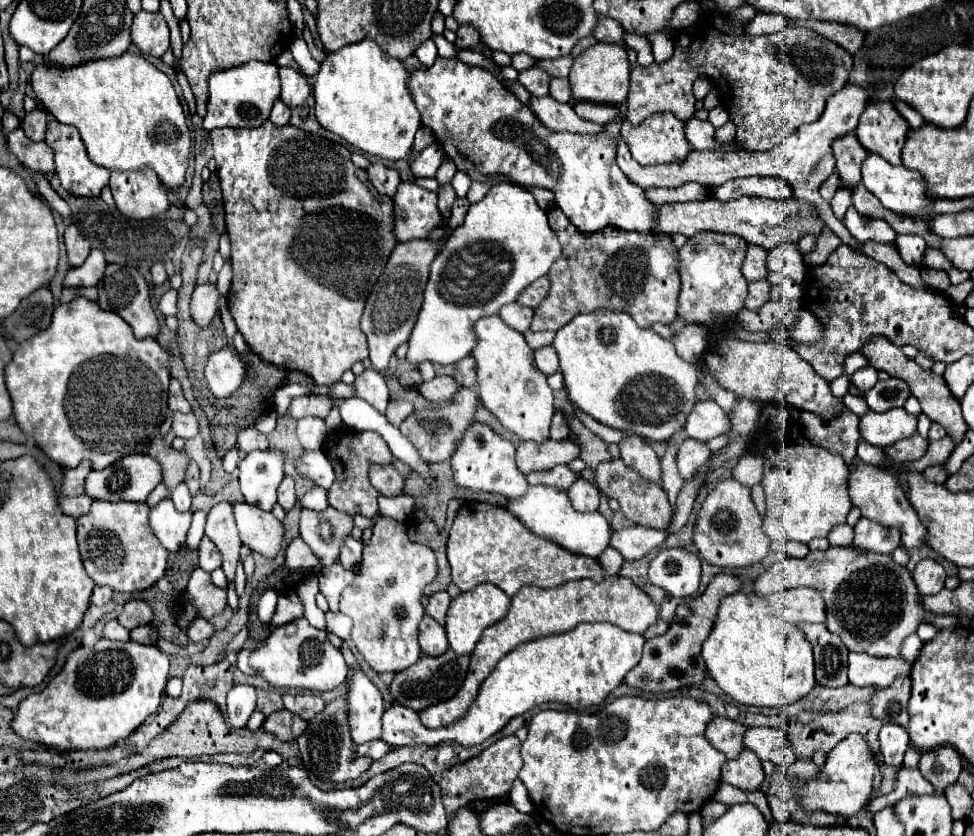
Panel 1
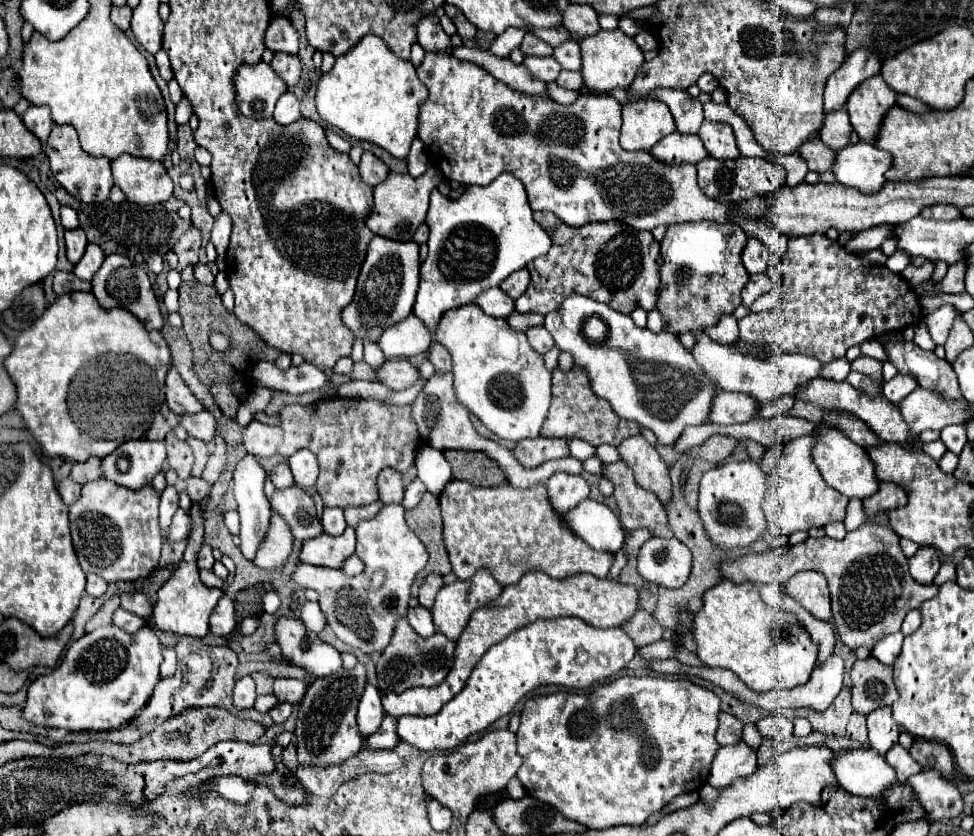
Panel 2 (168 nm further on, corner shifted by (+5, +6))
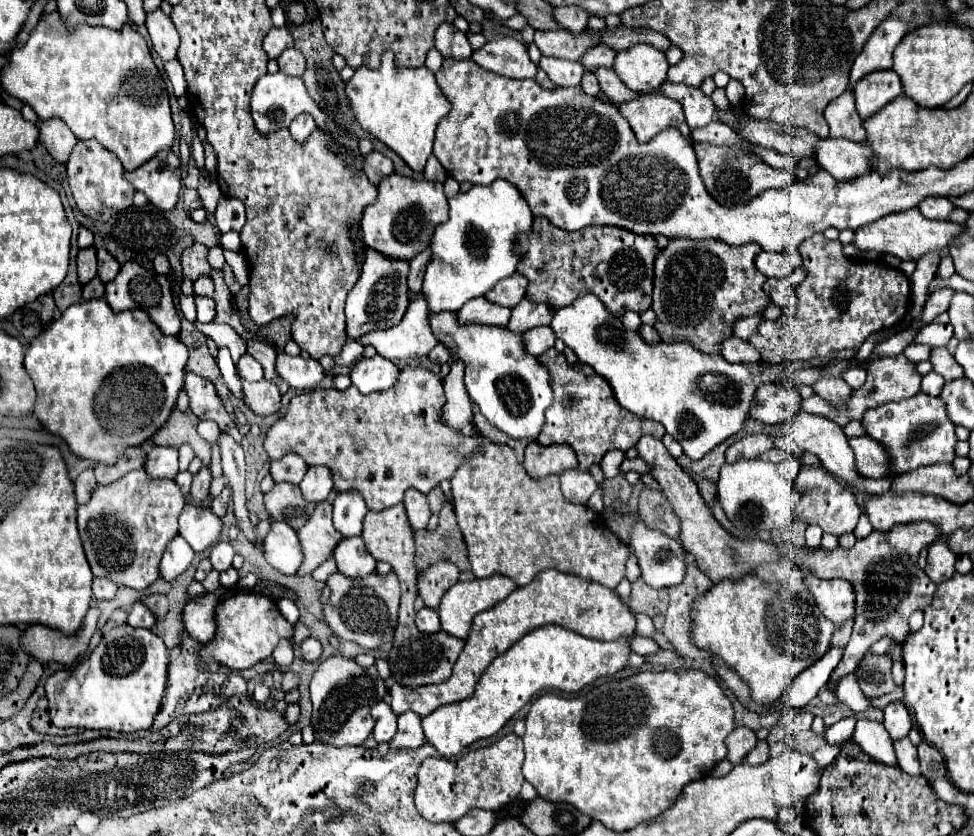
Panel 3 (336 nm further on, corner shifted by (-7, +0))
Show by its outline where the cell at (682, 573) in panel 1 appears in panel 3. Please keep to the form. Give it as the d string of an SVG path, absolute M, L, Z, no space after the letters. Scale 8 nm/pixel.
M633 513L631 517L633 517L633 531L629 535L629 547L637 555L637 561L641 567L641 577L645 579L645 583L649 583L649 587L655 587L655 589L679 585L685 577L685 567L687 567L685 551L683 551L681 543L677 539L669 539L661 531L649 529L645 525L645 521L639 517L639 513Z

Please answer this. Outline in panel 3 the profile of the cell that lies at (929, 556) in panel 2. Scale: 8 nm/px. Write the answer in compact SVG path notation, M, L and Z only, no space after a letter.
M939 539L929 547L925 573L933 583L941 583L955 573L955 559L957 555L945 545L943 539Z

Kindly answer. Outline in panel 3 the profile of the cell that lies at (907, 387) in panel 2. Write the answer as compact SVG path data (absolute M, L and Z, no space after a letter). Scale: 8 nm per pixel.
M935 371L927 373L921 381L921 391L927 393L927 395L939 395L941 393L941 387L945 385L945 379L941 379L941 375L937 375Z

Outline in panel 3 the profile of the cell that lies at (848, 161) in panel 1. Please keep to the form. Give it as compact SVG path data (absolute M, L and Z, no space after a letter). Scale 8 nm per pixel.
M849 89L833 99L829 107L825 107L825 121L831 137L845 137L855 143L865 141L865 127L855 111L855 97Z

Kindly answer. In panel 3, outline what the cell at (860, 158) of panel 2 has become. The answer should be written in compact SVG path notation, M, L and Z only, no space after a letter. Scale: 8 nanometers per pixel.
M825 137L813 147L817 163L831 173L835 179L855 179L865 171L871 171L869 157L871 149L863 143L853 143L849 139Z

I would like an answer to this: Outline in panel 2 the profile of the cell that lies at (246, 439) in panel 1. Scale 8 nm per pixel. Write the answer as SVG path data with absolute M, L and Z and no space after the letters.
M321 399L311 405L287 405L278 412L281 427L263 425L259 421L251 421L243 433L243 447L247 453L255 457L271 457L271 455L291 455L299 447L307 447L319 457L321 465L321 483L315 485L317 493L321 495L325 507L361 507L371 505L377 501L377 485L375 479L381 469L393 467L397 471L407 471L413 465L413 451L421 445L415 421L411 419L411 405L409 407L385 407L375 401L365 399Z

